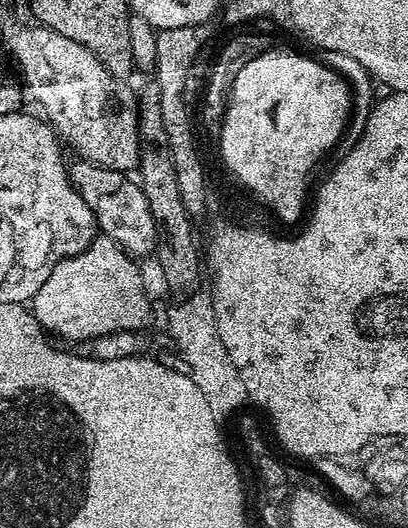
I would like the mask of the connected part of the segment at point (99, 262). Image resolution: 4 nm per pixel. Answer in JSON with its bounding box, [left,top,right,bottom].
[32,236,151,344]

